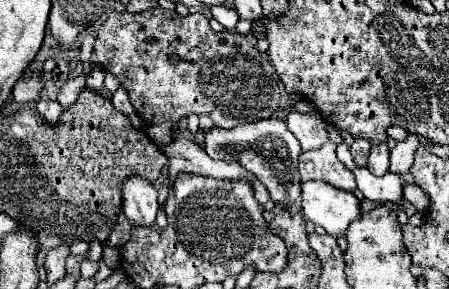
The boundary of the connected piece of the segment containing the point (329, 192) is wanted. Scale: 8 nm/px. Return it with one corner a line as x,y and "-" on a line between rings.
302,182
302,214
306,220
322,226
328,234
340,236
348,230
350,222
360,218
360,202
352,192
338,190
326,182

